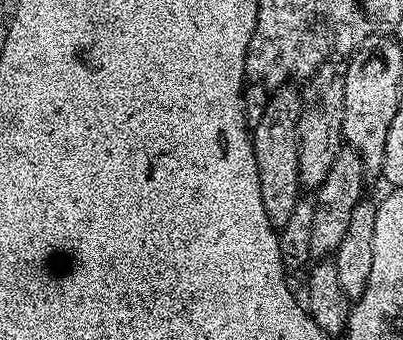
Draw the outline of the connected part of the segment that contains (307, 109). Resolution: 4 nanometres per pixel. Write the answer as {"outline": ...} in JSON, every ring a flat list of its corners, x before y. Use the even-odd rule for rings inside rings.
{"outline":[[332,59,321,63,313,75,306,78,301,89,303,110,297,123,297,163,299,164,299,184,304,190,318,190,320,183,329,175,333,159,344,146,343,112,345,111,345,75,346,64,342,60]]}

